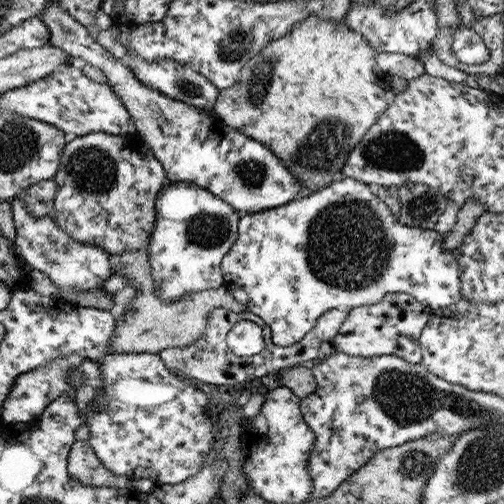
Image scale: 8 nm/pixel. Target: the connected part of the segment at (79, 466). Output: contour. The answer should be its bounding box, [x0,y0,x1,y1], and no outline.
[67,440,133,488]

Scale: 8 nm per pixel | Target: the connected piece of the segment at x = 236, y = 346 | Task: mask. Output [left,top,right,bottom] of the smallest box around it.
[226,320,266,357]

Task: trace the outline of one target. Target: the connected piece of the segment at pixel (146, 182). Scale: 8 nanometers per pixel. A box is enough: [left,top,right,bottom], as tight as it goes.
[50,131,168,255]

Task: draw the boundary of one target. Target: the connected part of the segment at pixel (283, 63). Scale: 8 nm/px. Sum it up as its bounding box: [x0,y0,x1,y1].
[213,16,390,190]

